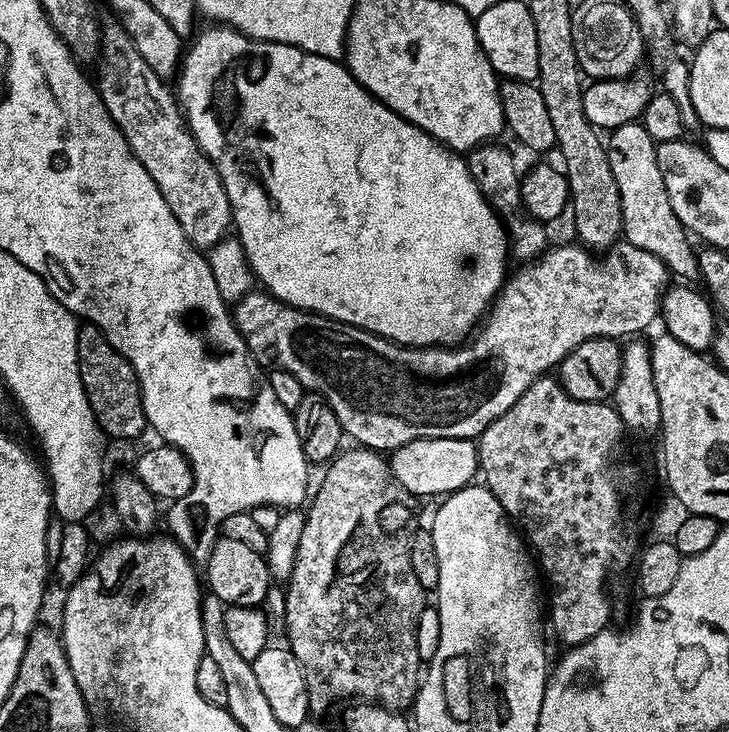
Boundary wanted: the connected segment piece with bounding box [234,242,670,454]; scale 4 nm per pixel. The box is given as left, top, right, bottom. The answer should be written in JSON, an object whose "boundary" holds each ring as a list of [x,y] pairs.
{"boundary":[[[576,242],[560,244],[557,248],[555,246],[549,247],[543,256],[520,266],[516,276],[509,275],[505,279],[504,285],[500,287],[500,292],[496,295],[496,299],[492,301],[492,307],[488,309],[482,323],[471,333],[467,342],[461,342],[455,346],[409,348],[406,344],[396,344],[392,340],[387,340],[384,336],[375,336],[372,332],[366,331],[365,328],[350,326],[329,316],[323,316],[321,312],[307,312],[301,308],[295,308],[278,298],[268,295],[263,290],[248,292],[235,302],[234,319],[236,329],[244,335],[244,340],[248,343],[248,349],[252,351],[252,355],[256,357],[257,361],[264,366],[286,369],[290,374],[294,374],[294,378],[298,378],[298,382],[302,382],[305,390],[322,394],[328,405],[334,410],[334,414],[338,414],[338,422],[344,427],[345,433],[351,439],[353,436],[356,439],[353,441],[357,445],[370,448],[373,452],[388,454],[401,448],[406,442],[425,440],[426,438],[472,440],[479,437],[480,433],[486,430],[486,426],[490,426],[490,422],[494,422],[502,414],[506,414],[506,410],[510,410],[510,406],[514,406],[514,402],[518,402],[518,398],[522,398],[522,394],[534,381],[545,374],[551,373],[553,369],[559,366],[566,358],[566,354],[570,350],[574,350],[574,346],[599,336],[632,338],[640,334],[643,328],[650,327],[655,320],[657,323],[658,317],[661,315],[660,302],[664,299],[664,294],[670,287],[668,266],[656,258],[654,254],[646,254],[646,250],[638,250],[638,246],[627,242],[617,243],[607,249],[605,256],[608,257],[605,260],[599,260],[596,256],[599,255],[593,254],[589,249]]]}

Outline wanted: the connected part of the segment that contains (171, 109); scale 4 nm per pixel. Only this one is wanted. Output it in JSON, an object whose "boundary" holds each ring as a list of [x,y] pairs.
{"boundary":[[[109,22],[109,24],[105,23],[103,25],[100,34],[100,54],[98,65],[99,64],[100,80],[98,79],[98,91],[102,98],[102,102],[106,106],[106,110],[110,114],[110,118],[118,126],[118,130],[122,130],[122,134],[130,146],[130,150],[138,158],[138,162],[142,162],[142,166],[146,166],[146,174],[150,174],[150,178],[154,178],[154,182],[158,186],[162,198],[166,198],[166,206],[170,206],[174,218],[178,218],[178,226],[182,226],[186,238],[198,249],[211,250],[217,243],[229,235],[230,225],[232,224],[232,207],[226,198],[226,190],[222,186],[222,178],[218,174],[218,170],[208,161],[206,154],[201,150],[201,148],[196,145],[196,139],[194,139],[192,132],[188,129],[188,122],[184,118],[183,111],[178,103],[177,97],[174,95],[173,89],[169,87],[165,81],[160,80],[158,74],[154,74],[154,70],[150,70],[150,66],[146,66],[146,61],[142,58],[142,54],[138,54],[138,50],[134,50],[134,42],[130,42],[130,34],[126,34],[126,30],[121,24]]]}

